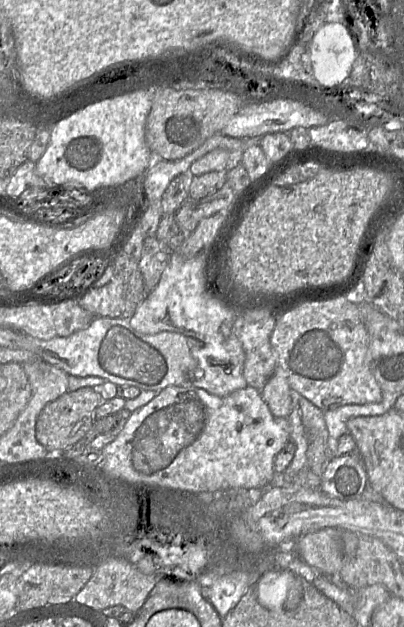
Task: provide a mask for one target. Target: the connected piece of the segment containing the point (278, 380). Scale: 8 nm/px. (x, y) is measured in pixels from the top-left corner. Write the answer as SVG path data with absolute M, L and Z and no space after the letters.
M276 366L274 373L261 390L261 397L275 417L288 418L292 412L290 390L285 371Z

